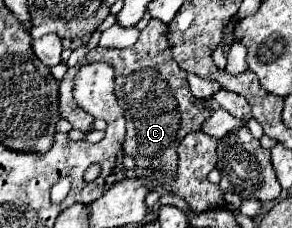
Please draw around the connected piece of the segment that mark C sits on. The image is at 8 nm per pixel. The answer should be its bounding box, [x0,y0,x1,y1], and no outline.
[87,20,211,174]

